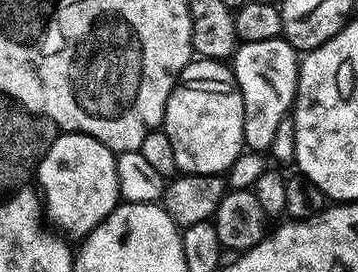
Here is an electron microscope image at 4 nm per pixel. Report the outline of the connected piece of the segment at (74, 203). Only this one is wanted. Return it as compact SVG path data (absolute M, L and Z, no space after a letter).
M79 132L61 133L38 167L45 185L46 210L64 226L86 236L121 201L116 180L116 154L94 136Z

